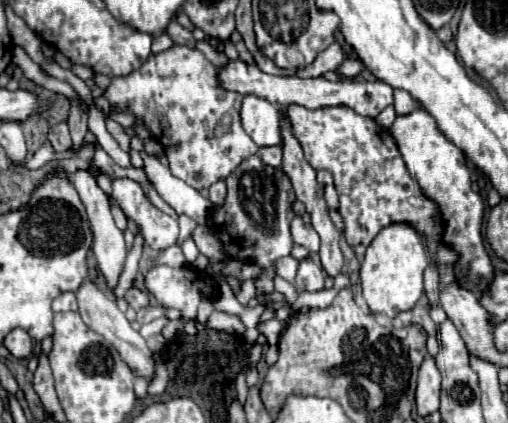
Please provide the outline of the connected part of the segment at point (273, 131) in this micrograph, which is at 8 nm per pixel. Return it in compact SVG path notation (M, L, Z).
M244 96L240 108L242 128L256 142L256 146L280 144L280 118L278 108L264 98Z

